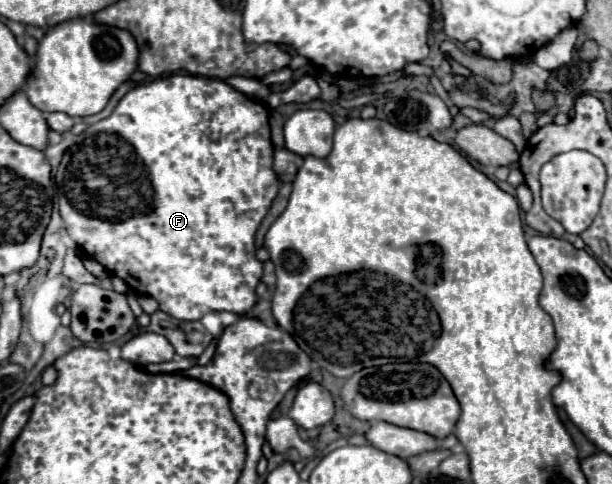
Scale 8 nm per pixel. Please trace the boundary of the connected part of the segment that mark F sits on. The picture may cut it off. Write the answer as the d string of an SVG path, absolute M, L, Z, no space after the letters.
M171 74L165 78L153 80L149 84L131 88L121 98L121 102L117 104L117 108L113 110L109 118L87 126L87 130L81 134L81 140L63 154L63 160L55 174L55 182L59 188L59 212L69 230L69 236L81 250L87 252L89 258L103 264L113 276L125 278L123 282L131 290L153 296L165 314L177 320L201 320L205 314L211 314L211 312L231 312L241 316L241 314L247 314L257 304L257 294L259 298L271 300L269 288L261 282L263 262L259 262L255 256L255 250L257 250L255 234L281 188L281 182L277 174L273 172L273 152L275 148L271 142L267 106L233 90L223 80L199 78L189 74Z

